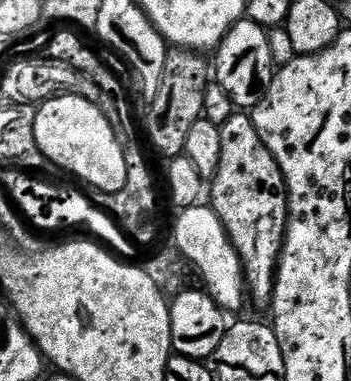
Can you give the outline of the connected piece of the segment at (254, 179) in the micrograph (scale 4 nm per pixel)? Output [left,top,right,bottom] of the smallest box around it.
[209,111,287,310]

